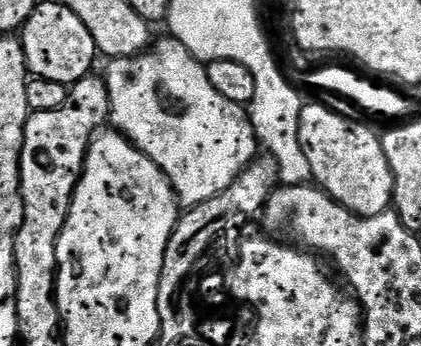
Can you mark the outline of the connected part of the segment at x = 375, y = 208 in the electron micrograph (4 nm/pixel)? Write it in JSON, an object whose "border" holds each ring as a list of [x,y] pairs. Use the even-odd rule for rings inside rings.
{"border":[[[302,105],[299,116],[299,140],[307,161],[311,164],[313,182],[329,194],[334,202],[346,206],[352,214],[375,216],[386,213],[393,204],[393,173],[387,164],[387,156],[381,147],[378,131],[368,130],[361,122],[352,122],[325,106]]]}

